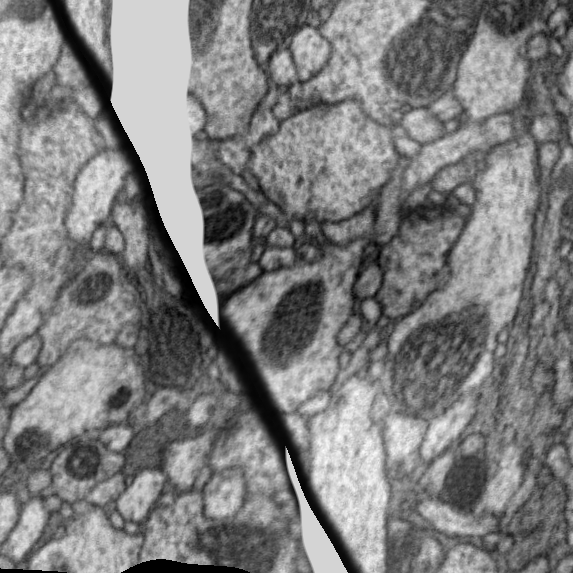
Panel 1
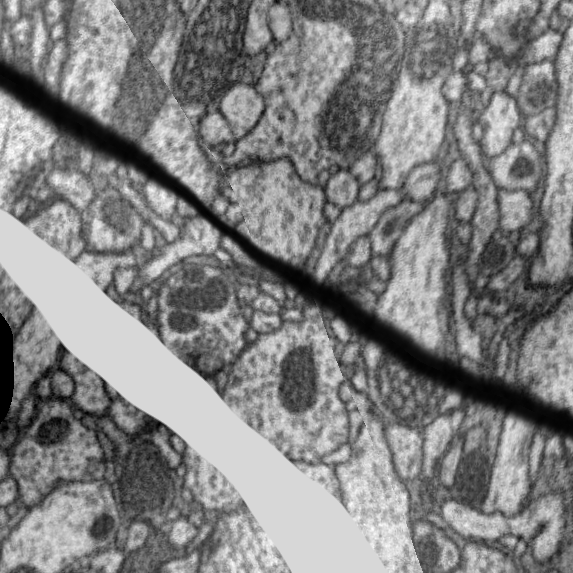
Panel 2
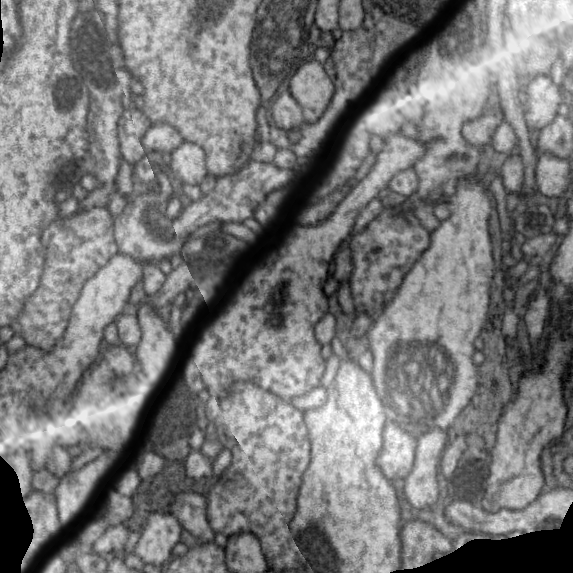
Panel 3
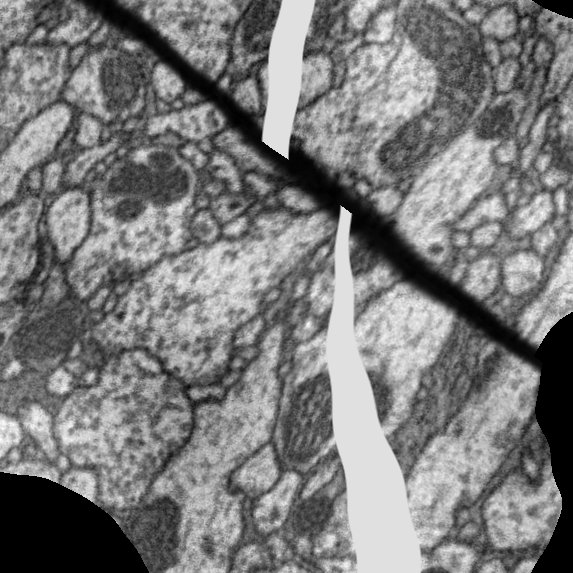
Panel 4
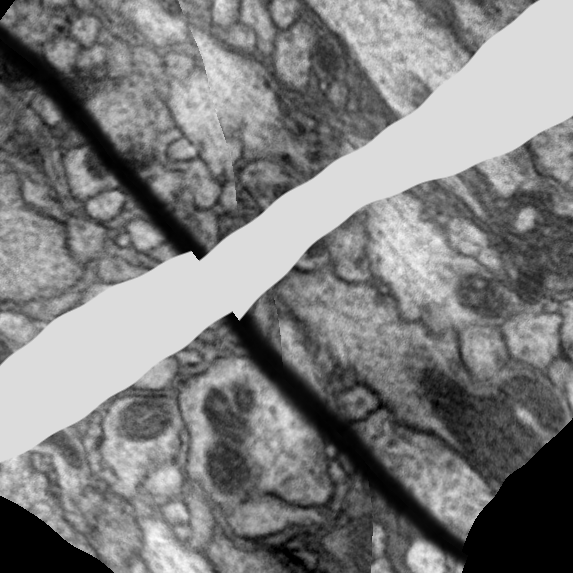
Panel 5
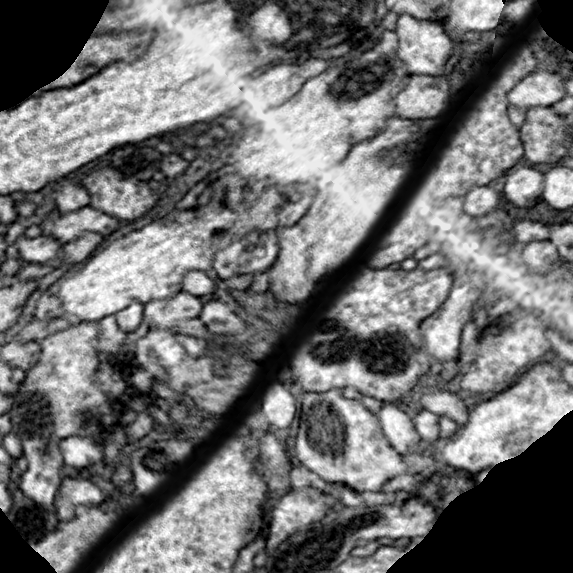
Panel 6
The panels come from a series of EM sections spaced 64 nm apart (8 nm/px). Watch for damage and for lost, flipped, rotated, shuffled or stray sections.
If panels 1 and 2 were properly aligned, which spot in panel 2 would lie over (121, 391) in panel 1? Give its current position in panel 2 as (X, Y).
(103, 518)

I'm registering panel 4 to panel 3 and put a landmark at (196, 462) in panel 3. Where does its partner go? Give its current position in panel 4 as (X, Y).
(62, 378)

